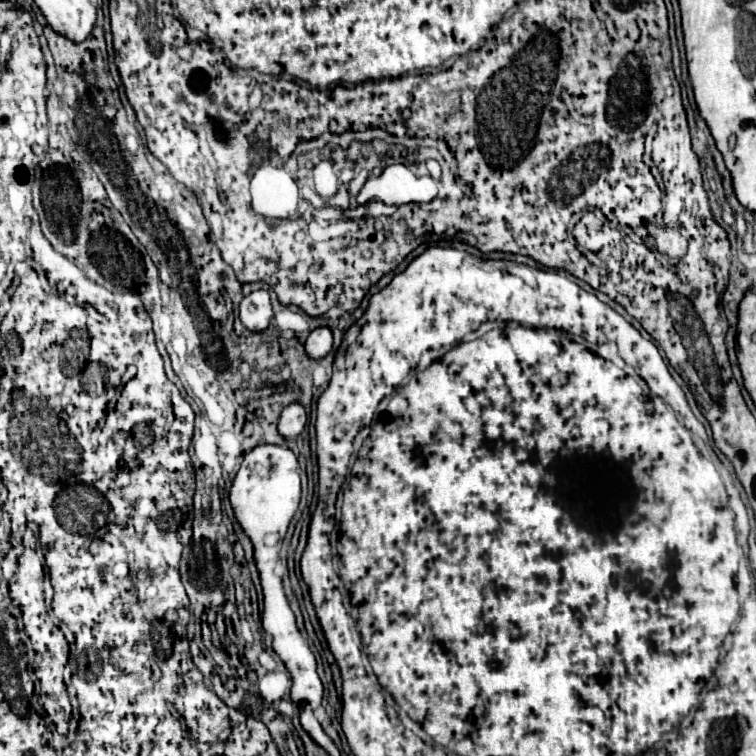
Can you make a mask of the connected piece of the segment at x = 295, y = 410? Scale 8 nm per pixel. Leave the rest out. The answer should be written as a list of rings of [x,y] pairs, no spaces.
[[[292,402],[282,410],[280,422],[278,422],[278,432],[284,438],[296,438],[306,426],[306,410],[300,402]]]

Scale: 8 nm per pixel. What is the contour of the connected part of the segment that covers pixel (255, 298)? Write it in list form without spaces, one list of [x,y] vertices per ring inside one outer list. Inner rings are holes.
[[[254,290],[240,302],[240,320],[248,330],[262,332],[272,318],[272,304],[268,290]]]

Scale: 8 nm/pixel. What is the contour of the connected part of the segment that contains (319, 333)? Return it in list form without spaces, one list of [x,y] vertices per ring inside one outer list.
[[[328,326],[314,328],[306,340],[306,354],[318,360],[324,358],[330,350],[332,350],[332,330]]]

